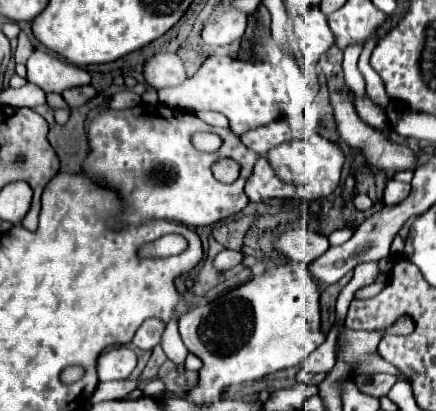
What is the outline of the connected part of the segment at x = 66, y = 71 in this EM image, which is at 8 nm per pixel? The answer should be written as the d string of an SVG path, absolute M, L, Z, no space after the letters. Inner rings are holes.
M37 49L27 61L27 81L45 93L63 93L65 89L87 85L91 77L85 69Z

